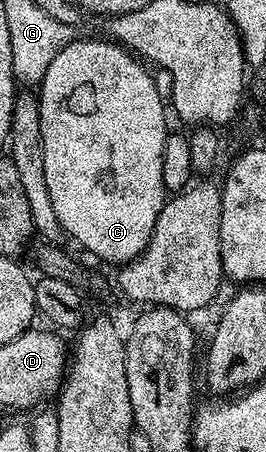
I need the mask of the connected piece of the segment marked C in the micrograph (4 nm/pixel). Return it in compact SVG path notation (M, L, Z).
M77 38L50 61L46 77L38 84L42 149L50 205L54 205L64 235L81 243L90 254L123 265L146 249L164 208L162 149L170 127L164 120L165 96L160 96L149 68L132 51L104 39Z

